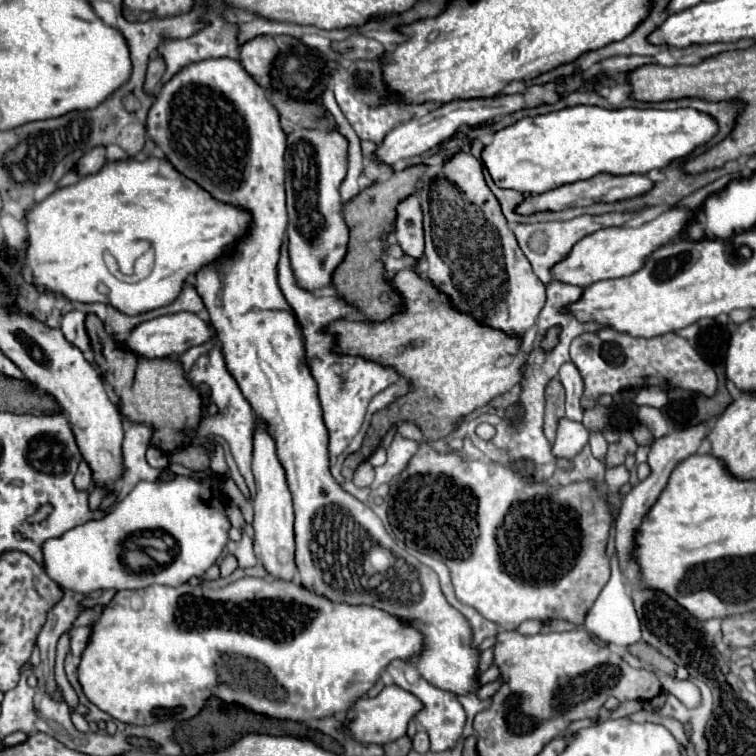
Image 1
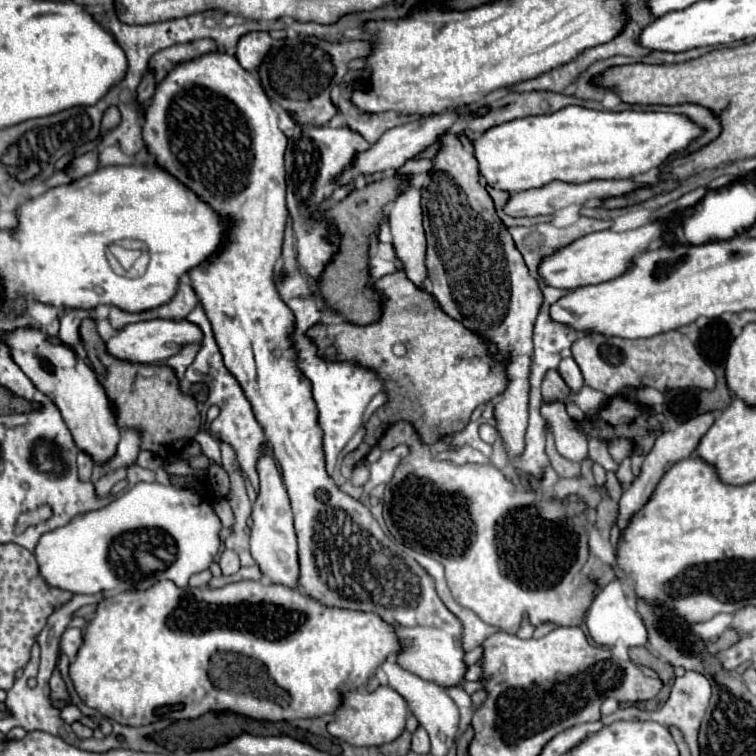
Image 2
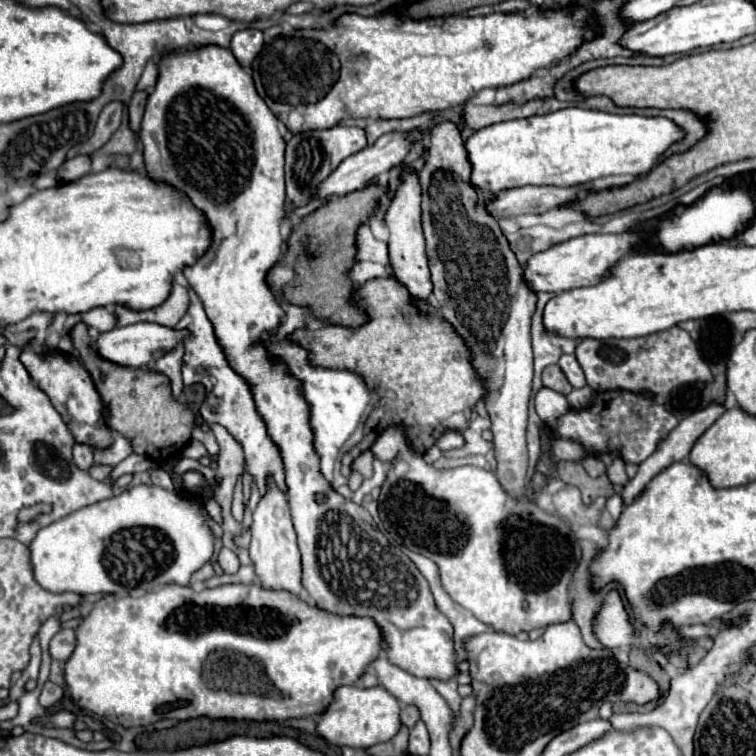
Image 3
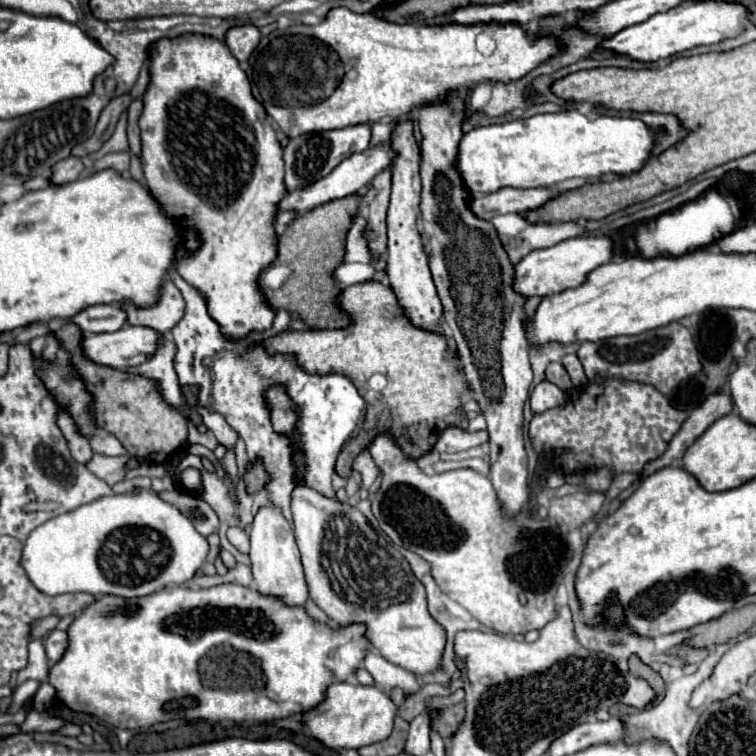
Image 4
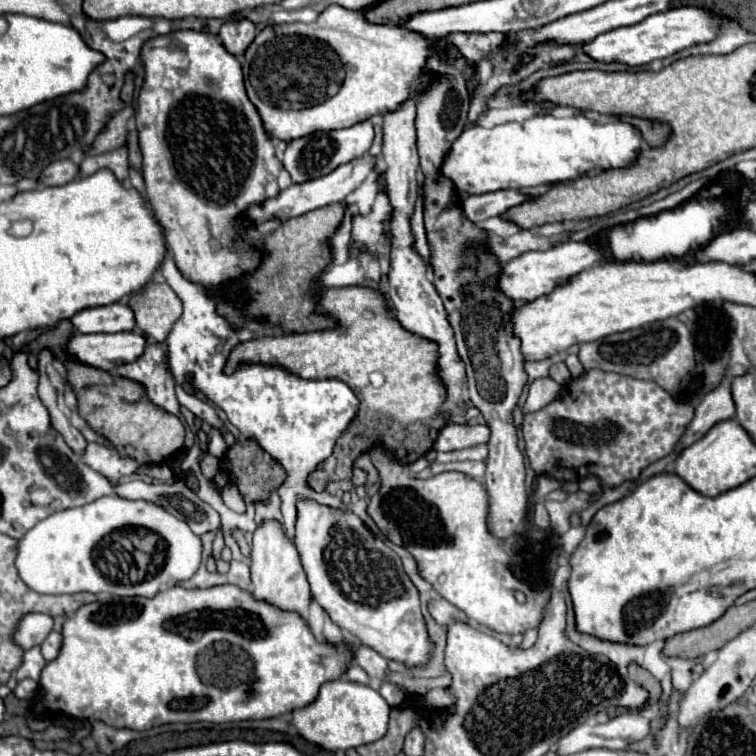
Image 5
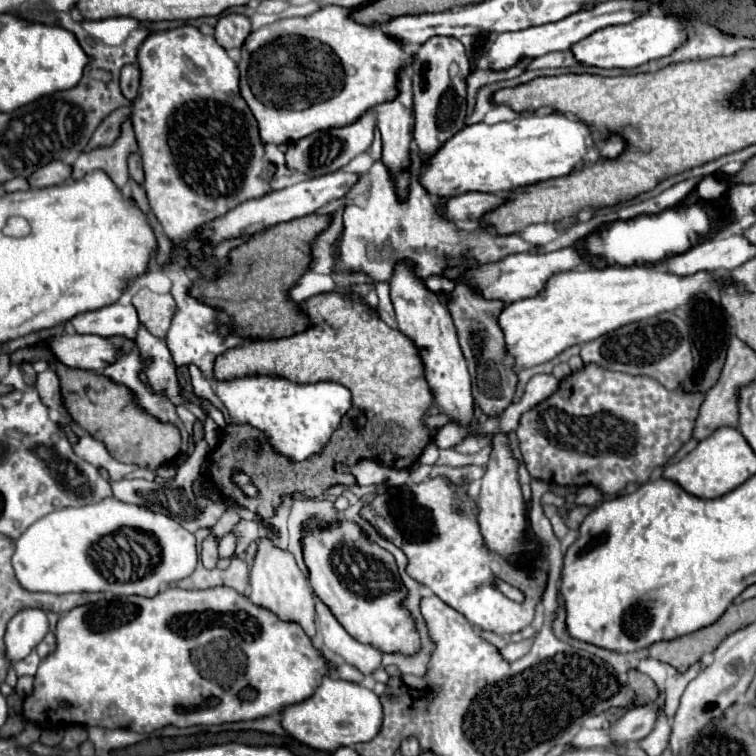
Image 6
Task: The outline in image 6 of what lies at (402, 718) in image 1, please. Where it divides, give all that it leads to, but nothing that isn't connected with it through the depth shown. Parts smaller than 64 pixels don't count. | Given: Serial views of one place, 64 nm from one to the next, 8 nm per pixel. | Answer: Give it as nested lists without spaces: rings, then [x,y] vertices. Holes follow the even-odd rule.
[[[324,676],[322,684],[308,700],[284,708],[282,716],[284,716],[282,718],[284,730],[290,732],[296,740],[318,750],[334,752],[342,746],[370,742],[382,728],[384,710],[380,698],[370,688],[364,688],[354,682],[338,680],[332,676]]]

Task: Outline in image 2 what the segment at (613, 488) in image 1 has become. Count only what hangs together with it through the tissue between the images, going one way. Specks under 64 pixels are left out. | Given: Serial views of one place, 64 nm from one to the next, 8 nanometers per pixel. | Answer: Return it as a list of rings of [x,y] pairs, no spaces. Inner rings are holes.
[[[592,438],[590,442],[588,442],[588,450],[590,450],[590,458],[596,462],[596,464],[600,464],[606,472],[616,472],[618,470],[618,464],[610,458],[610,454],[608,454],[608,444],[606,442],[602,442],[602,440],[598,440],[598,438]]]

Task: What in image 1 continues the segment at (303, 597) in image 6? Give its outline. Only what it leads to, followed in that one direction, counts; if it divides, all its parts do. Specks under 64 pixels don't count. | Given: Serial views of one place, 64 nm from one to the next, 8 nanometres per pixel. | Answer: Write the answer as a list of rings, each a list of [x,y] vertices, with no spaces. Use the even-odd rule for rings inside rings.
[[[256,418],[254,430],[254,460],[252,460],[252,474],[256,480],[256,496],[252,500],[254,506],[254,550],[258,560],[270,572],[270,576],[292,580],[296,574],[294,564],[294,512],[292,512],[292,494],[286,482],[284,466],[276,454],[276,442],[266,430],[266,424]]]

